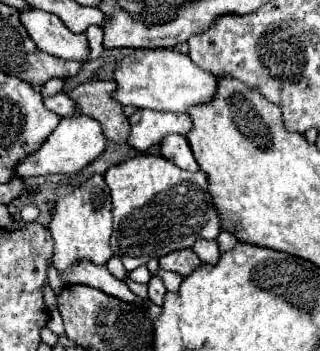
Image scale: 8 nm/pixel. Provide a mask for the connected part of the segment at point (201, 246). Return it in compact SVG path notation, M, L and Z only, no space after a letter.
M200 239L200 243L196 243L196 247L192 247L194 253L200 257L202 263L208 263L208 265L214 265L220 257L220 251L218 251L218 243L216 239L210 239L210 241L204 241Z

